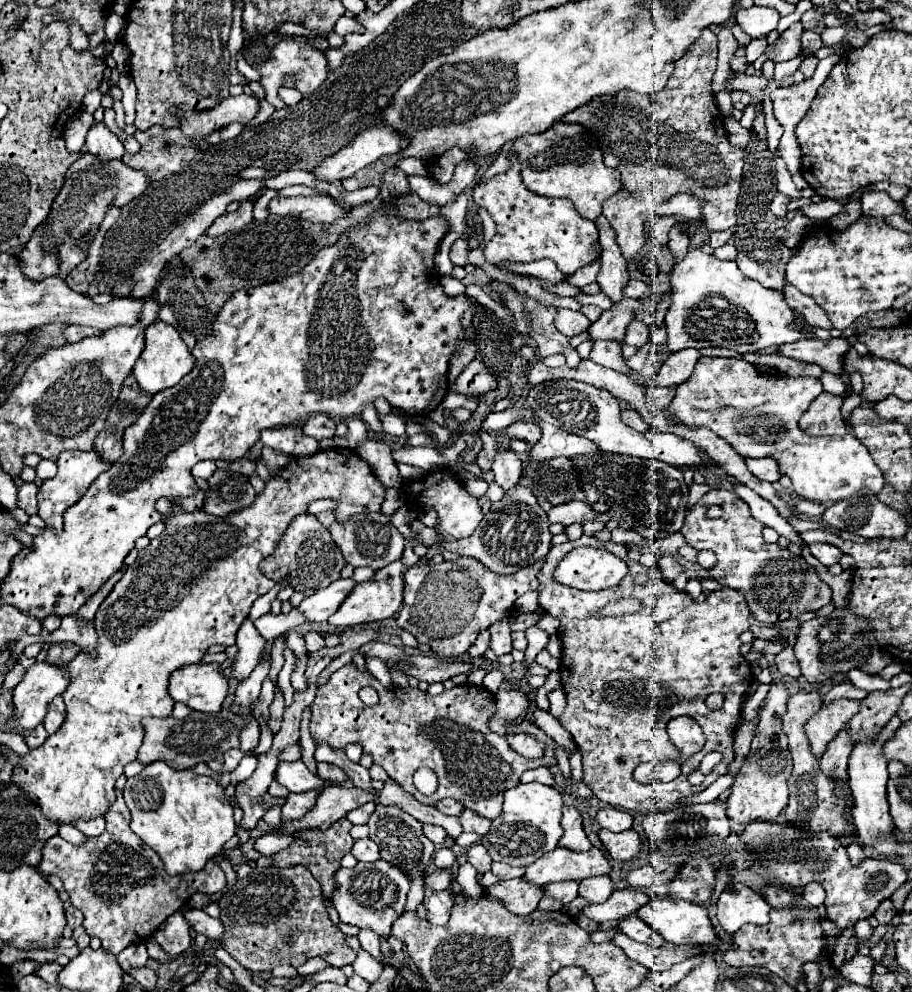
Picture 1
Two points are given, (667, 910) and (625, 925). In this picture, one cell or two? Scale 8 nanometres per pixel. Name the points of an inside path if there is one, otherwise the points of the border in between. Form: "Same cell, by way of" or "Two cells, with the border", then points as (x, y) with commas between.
Two cells, with the border (636, 914), (638, 914), (640, 919), (643, 919), (648, 925), (651, 925), (658, 931), (666, 943)

